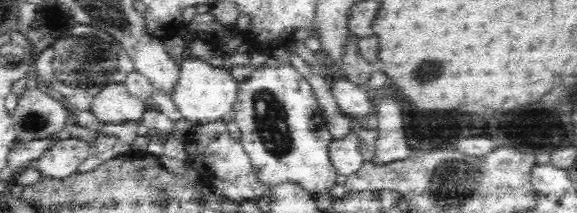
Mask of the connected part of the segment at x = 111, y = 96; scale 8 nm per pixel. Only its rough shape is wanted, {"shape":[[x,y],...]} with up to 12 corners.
{"shape":[[124,83],[92,101],[105,125],[140,123],[146,105]]}

